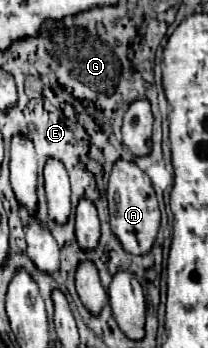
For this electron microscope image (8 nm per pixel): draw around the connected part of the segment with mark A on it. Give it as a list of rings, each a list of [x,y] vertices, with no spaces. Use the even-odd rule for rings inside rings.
[[[121,158],[113,164],[107,194],[109,194],[109,210],[111,210],[111,228],[115,230],[117,238],[123,242],[123,248],[129,254],[147,254],[155,242],[161,220],[157,196],[149,176],[133,160]]]

